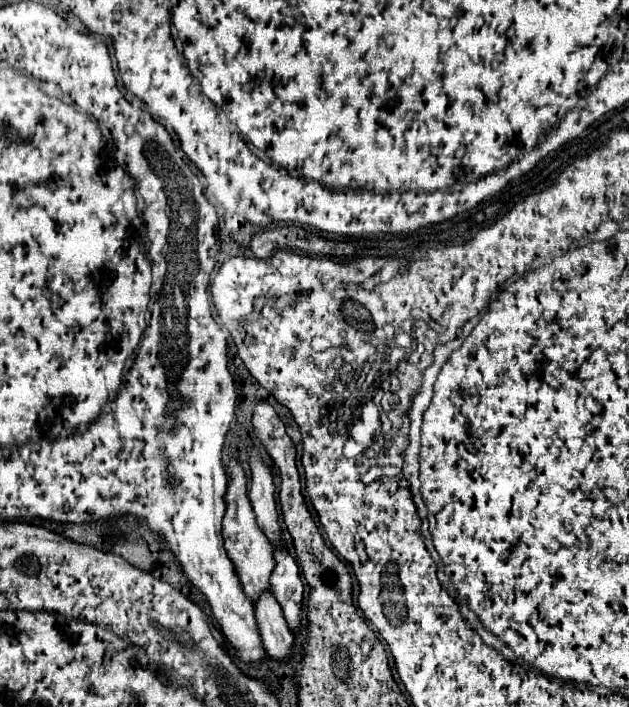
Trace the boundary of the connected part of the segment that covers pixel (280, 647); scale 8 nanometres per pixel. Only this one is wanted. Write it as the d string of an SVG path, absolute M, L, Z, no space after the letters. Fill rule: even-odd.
M270 589L266 593L260 593L252 605L266 653L272 655L274 659L288 657L292 647L292 633L288 629L282 607L274 593Z

